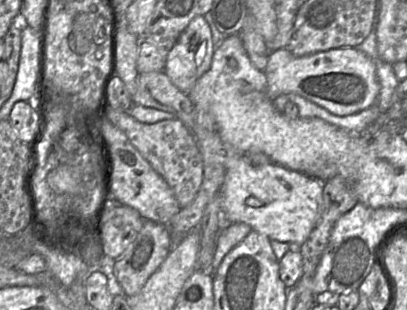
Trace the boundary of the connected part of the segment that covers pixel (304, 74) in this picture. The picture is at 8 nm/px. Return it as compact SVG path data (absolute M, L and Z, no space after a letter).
M355 47L330 49L301 57L294 56L287 48L278 49L269 53L263 72L267 80L266 94L270 99L297 94L337 116L352 115L373 106L380 89L374 61Z

